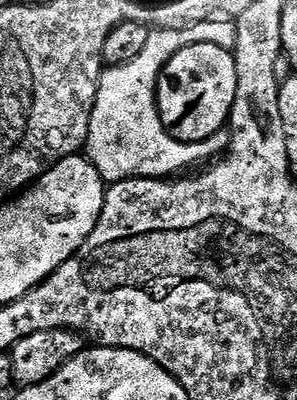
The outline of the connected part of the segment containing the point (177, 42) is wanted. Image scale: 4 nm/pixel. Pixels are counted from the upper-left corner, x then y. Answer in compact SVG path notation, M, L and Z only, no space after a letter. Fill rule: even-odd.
M232 19L203 20L198 24L186 24L183 28L159 28L150 31L143 51L135 54L131 62L106 67L97 81L95 106L91 110L89 133L84 151L87 158L99 170L106 185L118 184L120 180L138 178L169 178L180 168L187 168L199 160L207 160L224 153L226 141L221 138L200 140L185 144L171 138L163 126L157 109L157 83L167 62L179 50L192 44L214 44L230 50L235 46L237 25Z

